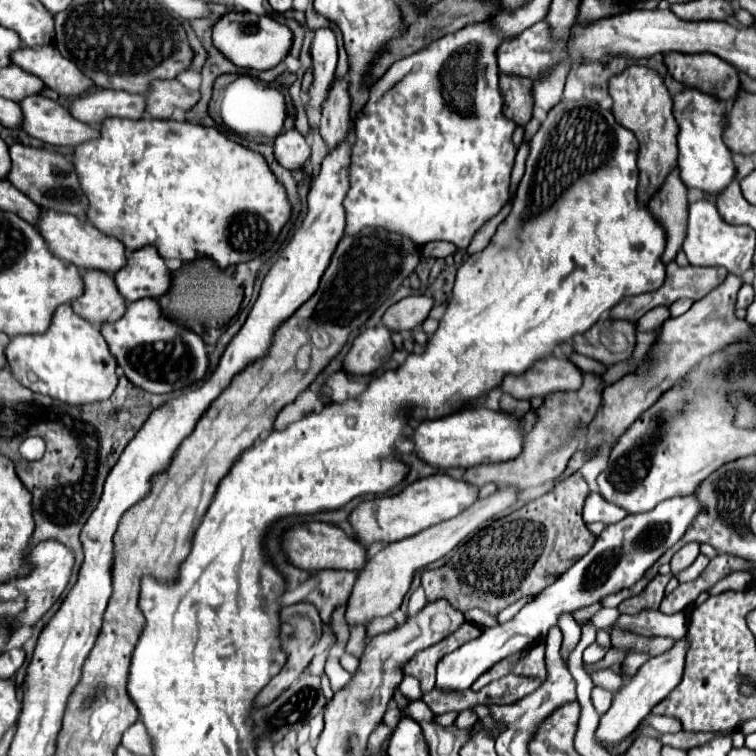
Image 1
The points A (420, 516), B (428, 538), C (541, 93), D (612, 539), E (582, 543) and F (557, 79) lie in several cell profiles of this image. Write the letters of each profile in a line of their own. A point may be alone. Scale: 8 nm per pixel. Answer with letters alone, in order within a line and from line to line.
A
B
C F
D
E

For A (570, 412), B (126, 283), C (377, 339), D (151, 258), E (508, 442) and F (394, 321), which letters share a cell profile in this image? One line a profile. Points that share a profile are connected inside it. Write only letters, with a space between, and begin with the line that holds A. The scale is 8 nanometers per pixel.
A
B D
C
E
F

